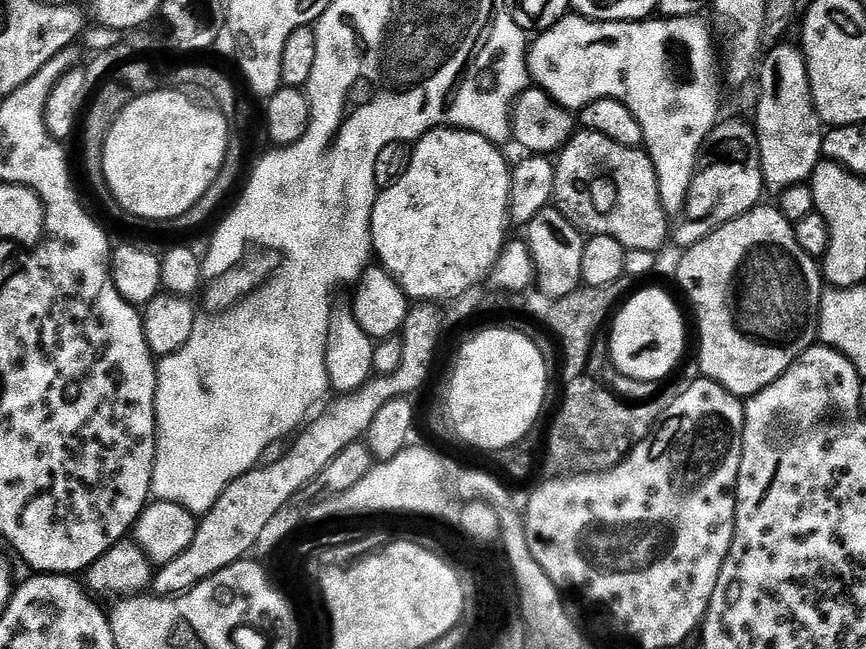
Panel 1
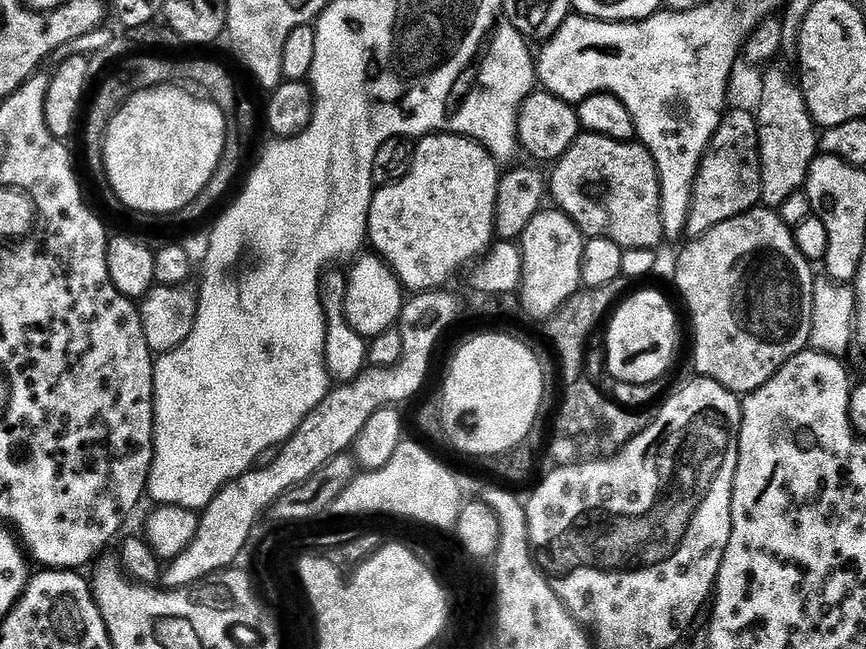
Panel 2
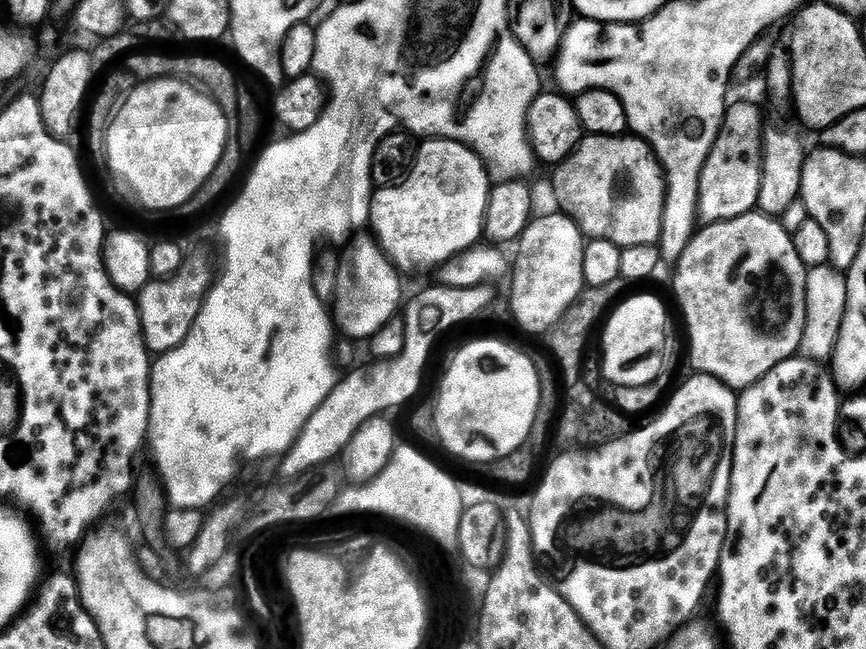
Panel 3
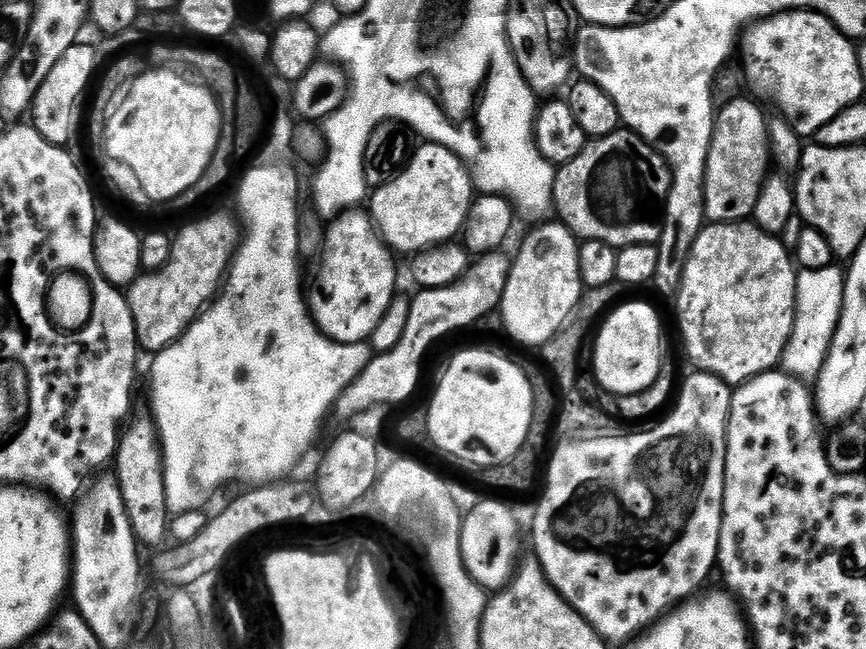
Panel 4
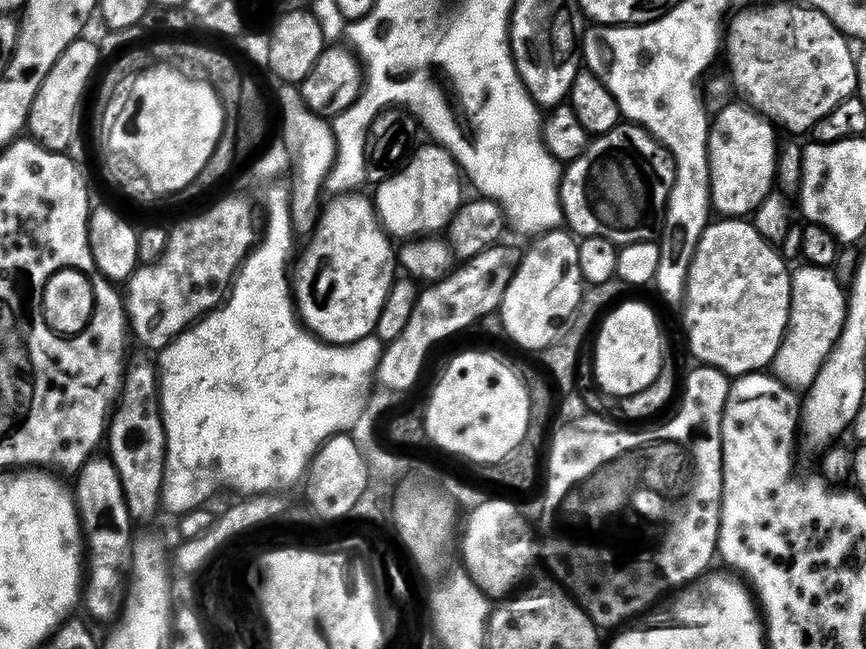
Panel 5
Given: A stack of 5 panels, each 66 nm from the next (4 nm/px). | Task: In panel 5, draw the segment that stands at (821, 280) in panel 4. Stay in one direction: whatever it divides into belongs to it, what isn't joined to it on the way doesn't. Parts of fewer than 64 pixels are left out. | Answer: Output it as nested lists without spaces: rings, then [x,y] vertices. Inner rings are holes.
[[[804,268],[795,269],[792,272],[792,309],[790,310],[790,322],[784,335],[782,346],[778,350],[774,361],[774,375],[776,379],[788,385],[793,390],[807,390],[818,378],[822,366],[830,358],[834,346],[844,329],[844,320],[848,316],[848,297],[846,288],[840,285],[840,280],[835,276],[832,268]]]

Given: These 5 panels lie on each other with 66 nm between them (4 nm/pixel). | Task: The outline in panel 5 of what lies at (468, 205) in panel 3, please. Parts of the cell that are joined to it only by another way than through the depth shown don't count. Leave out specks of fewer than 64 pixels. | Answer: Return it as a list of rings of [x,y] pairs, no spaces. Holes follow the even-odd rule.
[[[421,147],[415,153],[417,156],[401,172],[397,171],[385,184],[379,185],[375,189],[376,214],[379,216],[381,225],[389,237],[397,238],[396,236],[401,236],[401,241],[408,242],[413,238],[428,238],[433,234],[443,233],[451,225],[456,213],[460,211],[465,203],[464,188],[466,189],[466,184],[462,179],[460,165],[457,164],[456,159],[450,155],[446,148],[431,147],[424,149]]]

